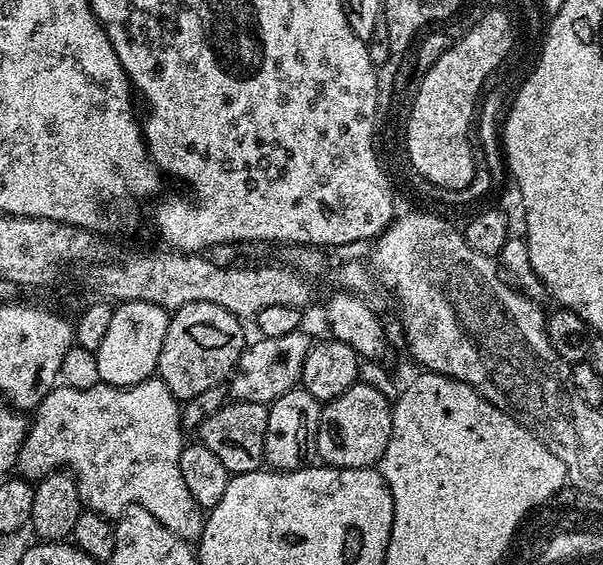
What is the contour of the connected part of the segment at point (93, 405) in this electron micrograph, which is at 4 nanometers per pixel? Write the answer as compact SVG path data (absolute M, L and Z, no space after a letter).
M157 377L131 387L113 387L101 381L95 384L95 387L59 385L44 397L29 420L26 440L19 451L17 474L27 481L37 481L51 471L67 467L76 481L85 510L117 517L122 514L124 505L143 507L176 537L187 541L201 539L206 524L204 508L196 505L192 493L188 493L188 485L184 485L184 477L180 477L178 462L184 446L184 432L179 400Z

